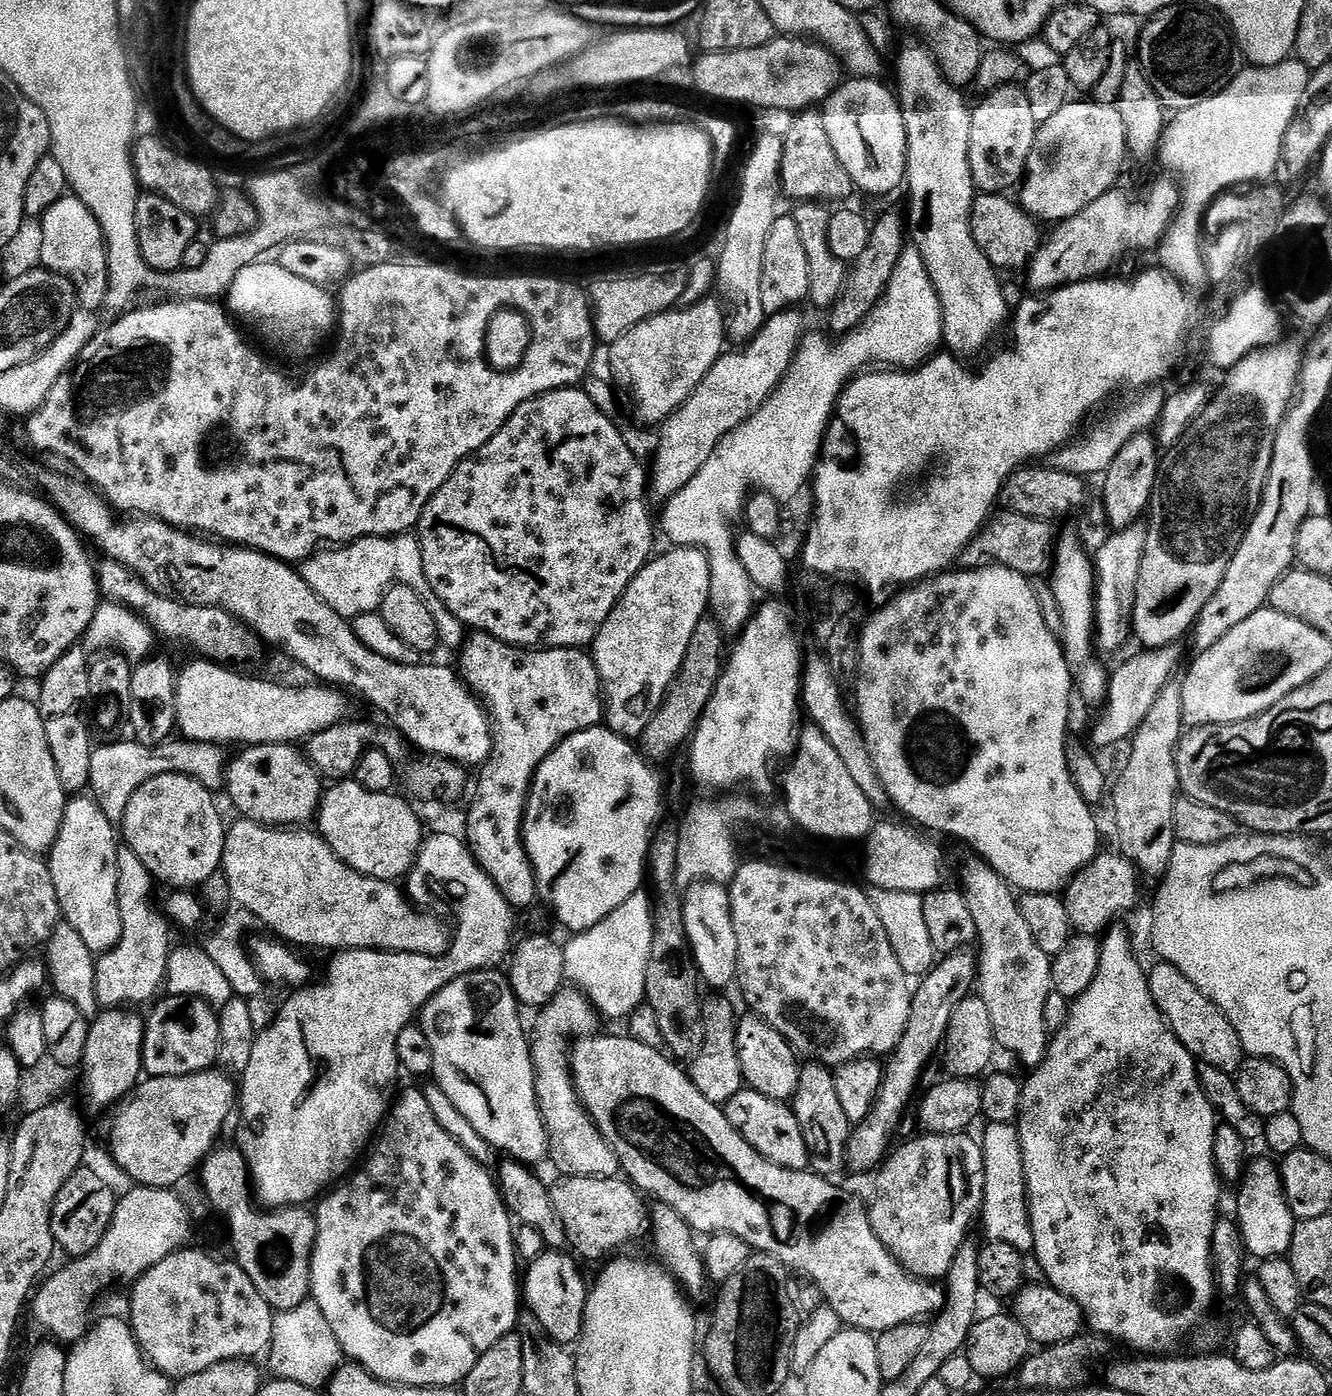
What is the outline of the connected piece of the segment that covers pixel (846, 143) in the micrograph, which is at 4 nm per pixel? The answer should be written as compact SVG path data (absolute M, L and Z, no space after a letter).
M848 78L822 105L826 134L846 166L853 185L872 196L884 196L905 183L908 174L908 131L900 113L897 93L876 78Z

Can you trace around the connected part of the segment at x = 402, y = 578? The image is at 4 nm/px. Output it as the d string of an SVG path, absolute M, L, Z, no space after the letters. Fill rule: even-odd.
M401 534L398 536L367 536L361 540L353 540L351 544L332 546L325 550L317 551L299 565L298 571L301 578L308 583L310 590L322 598L345 620L352 622L356 617L367 612L376 612L384 596L395 584L405 584L414 590L418 590L425 598L432 596L432 587L426 578L426 570L422 562L422 550L420 541L415 535Z

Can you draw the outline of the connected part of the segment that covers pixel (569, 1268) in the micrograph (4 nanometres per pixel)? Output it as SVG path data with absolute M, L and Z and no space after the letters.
M546 1250L529 1263L529 1270L522 1282L522 1294L531 1315L543 1326L548 1336L565 1346L579 1341L584 1325L585 1304L590 1288L580 1267L581 1263L571 1253Z

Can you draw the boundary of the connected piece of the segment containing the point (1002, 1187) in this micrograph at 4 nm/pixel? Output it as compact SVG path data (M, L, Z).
M1015 1123L988 1124L980 1145L984 1152L984 1206L982 1209L982 1224L984 1220L985 1239L987 1241L1007 1242L1025 1254L1034 1250L1033 1230L1029 1221L1028 1187L1025 1184L1025 1162L1022 1158L1020 1129Z

